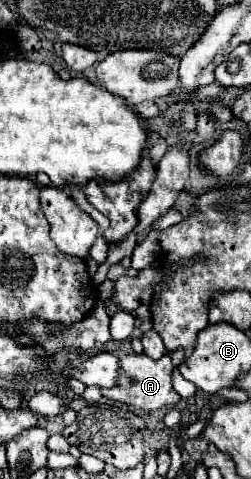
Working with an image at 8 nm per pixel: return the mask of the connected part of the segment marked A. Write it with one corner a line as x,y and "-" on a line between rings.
176,349
172,353
166,353
158,361
150,359
148,355
124,355
120,357
120,375
114,387
102,389
102,395
108,399
116,399
120,403
144,409
144,411
154,411
160,407
174,407
180,401
180,395
172,387
172,371
184,361
184,351

